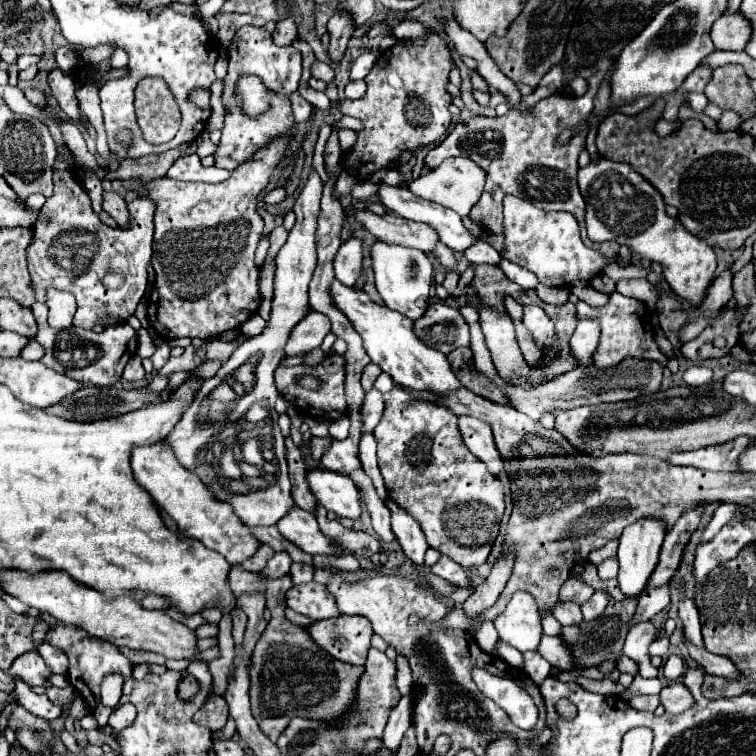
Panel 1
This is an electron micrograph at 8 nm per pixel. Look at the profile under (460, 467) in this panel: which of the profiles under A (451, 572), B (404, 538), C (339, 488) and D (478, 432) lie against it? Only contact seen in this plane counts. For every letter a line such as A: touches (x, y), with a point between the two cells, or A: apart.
A: touches (455, 561)
B: touches (413, 517)
C: apart
D: touches (470, 450)

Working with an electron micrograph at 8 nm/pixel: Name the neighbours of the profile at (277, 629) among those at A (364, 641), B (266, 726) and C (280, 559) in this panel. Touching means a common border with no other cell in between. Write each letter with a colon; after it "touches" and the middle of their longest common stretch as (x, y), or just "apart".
A: touches (319, 645)
B: touches (275, 716)
C: touches (270, 579)

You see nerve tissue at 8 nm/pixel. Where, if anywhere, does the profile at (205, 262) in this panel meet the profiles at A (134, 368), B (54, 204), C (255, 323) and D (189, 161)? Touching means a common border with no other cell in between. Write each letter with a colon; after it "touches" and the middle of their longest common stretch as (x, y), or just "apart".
A: apart
B: touches (153, 227)
C: touches (247, 319)
D: touches (197, 181)

